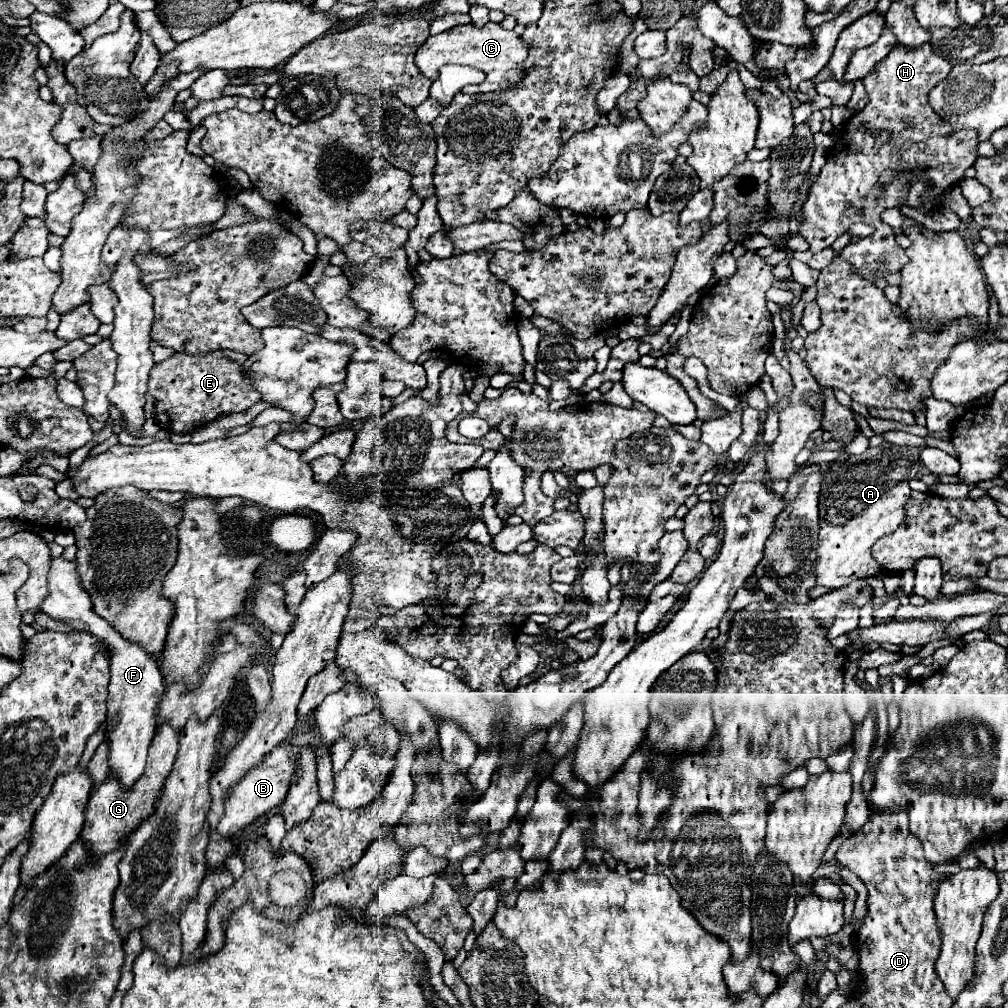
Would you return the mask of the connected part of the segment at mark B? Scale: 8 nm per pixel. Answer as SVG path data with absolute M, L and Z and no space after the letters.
M288 742L276 746L272 752L268 752L264 756L264 760L258 764L258 768L252 768L250 772L244 774L244 778L240 782L236 782L224 796L224 816L220 818L216 832L220 836L232 836L234 832L242 830L244 826L248 826L252 820L256 820L258 816L274 810L276 806L280 806L286 798L286 792L290 788L290 780L296 772L296 764L292 760L292 746Z

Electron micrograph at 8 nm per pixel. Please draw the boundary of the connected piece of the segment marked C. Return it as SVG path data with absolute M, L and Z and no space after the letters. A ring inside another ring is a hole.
M472 22L456 26L448 32L430 36L418 50L416 50L416 66L420 72L434 80L438 76L438 68L444 64L468 64L486 74L486 80L482 84L474 84L464 88L466 94L478 94L478 92L496 92L496 90L506 90L508 86L516 84L524 76L524 66L522 62L526 60L528 54L528 44L520 40L514 32L504 30L496 22L486 22L482 28L476 28Z

